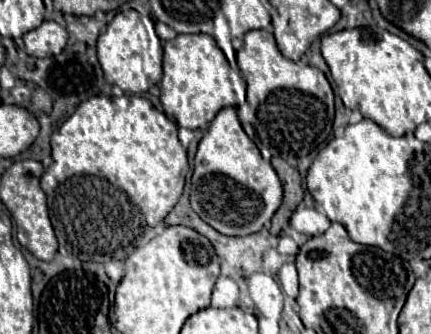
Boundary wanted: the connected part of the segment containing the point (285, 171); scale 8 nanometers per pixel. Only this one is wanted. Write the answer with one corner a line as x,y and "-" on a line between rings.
274,157
272,165
274,165
274,169
276,169
276,173
278,173
280,181
282,181
282,185
284,185
284,201
282,201
280,209
274,213
270,233
272,235
280,235
282,227
290,221
290,215
294,213
294,209
304,199
304,189
302,189
302,179
300,179
298,169
290,167
282,157

